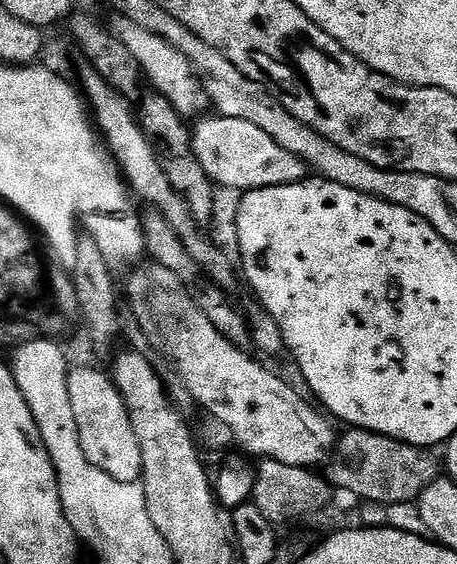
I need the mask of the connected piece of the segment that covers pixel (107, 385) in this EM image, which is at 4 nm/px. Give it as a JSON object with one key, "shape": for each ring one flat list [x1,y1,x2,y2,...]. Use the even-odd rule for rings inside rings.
{"shape":[[72,368,68,372,67,382,69,403,73,407,73,419,77,419,77,435,81,439,81,451,85,451,85,459,121,483,138,482,143,475,141,447,114,380,99,369]]}

